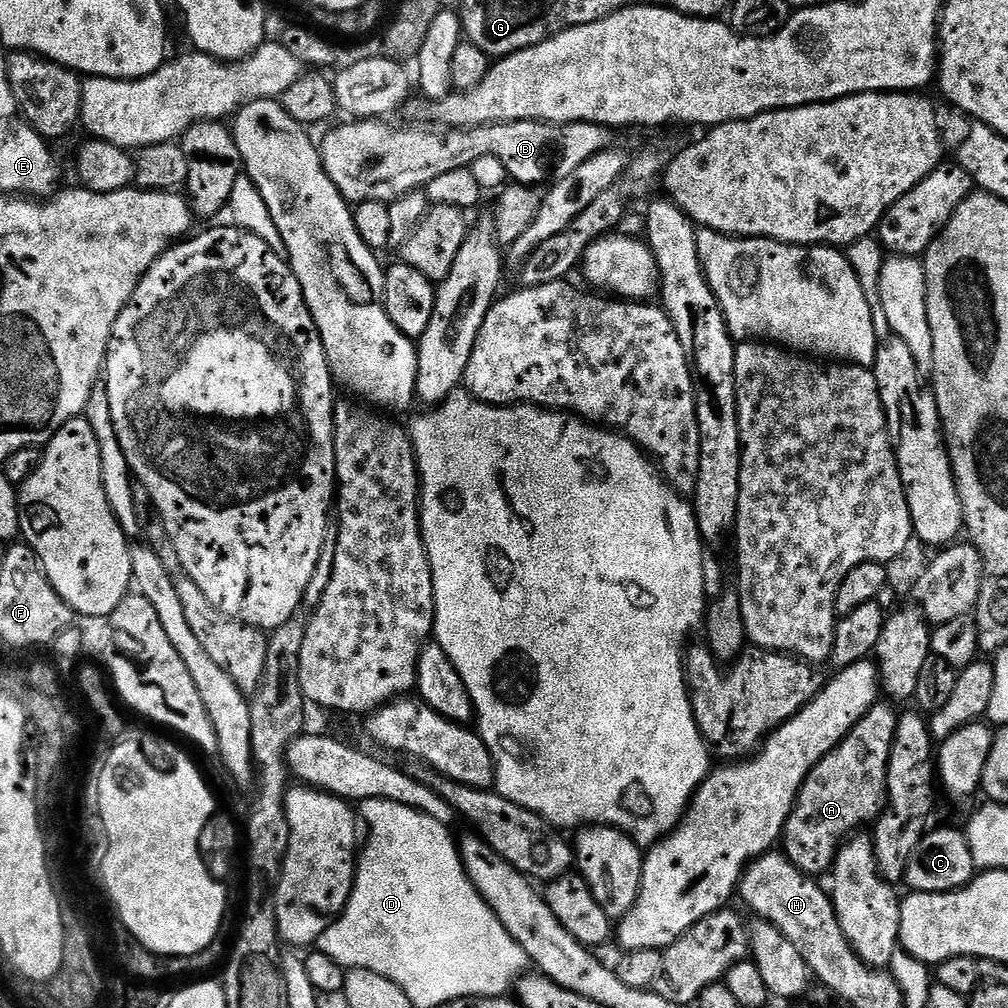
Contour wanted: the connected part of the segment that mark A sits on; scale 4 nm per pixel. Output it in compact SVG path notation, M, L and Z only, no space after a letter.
M877 702L871 710L850 731L848 736L830 754L826 754L813 766L812 773L804 780L796 796L796 805L784 824L782 851L798 870L808 876L820 878L836 861L841 844L853 835L863 824L871 825L884 811L888 798L888 763L890 750L896 733L897 709L888 702Z

